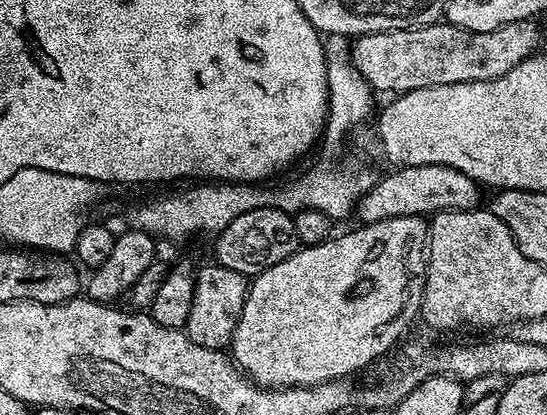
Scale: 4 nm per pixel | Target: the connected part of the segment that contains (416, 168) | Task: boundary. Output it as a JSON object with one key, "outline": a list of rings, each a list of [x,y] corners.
{"outline":[[[402,165],[393,168],[393,173],[388,173],[384,178],[377,180],[360,197],[356,204],[354,217],[360,225],[370,225],[378,223],[382,219],[394,219],[402,215],[414,215],[415,217],[427,218],[434,213],[442,211],[466,211],[477,208],[481,204],[480,193],[482,186],[470,175],[462,175],[462,171],[454,171],[452,167],[442,167],[441,165]]]}

